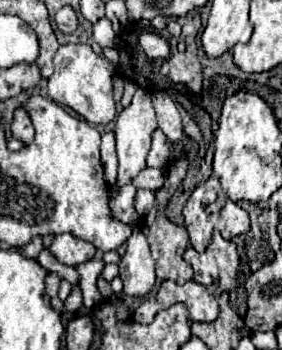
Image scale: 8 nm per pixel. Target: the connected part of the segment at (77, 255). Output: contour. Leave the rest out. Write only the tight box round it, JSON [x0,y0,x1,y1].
[50,234,96,266]

